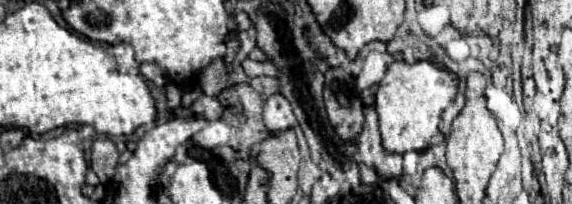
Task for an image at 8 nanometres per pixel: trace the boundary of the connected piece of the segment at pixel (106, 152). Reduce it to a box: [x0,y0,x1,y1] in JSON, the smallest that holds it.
[91,139,119,183]

